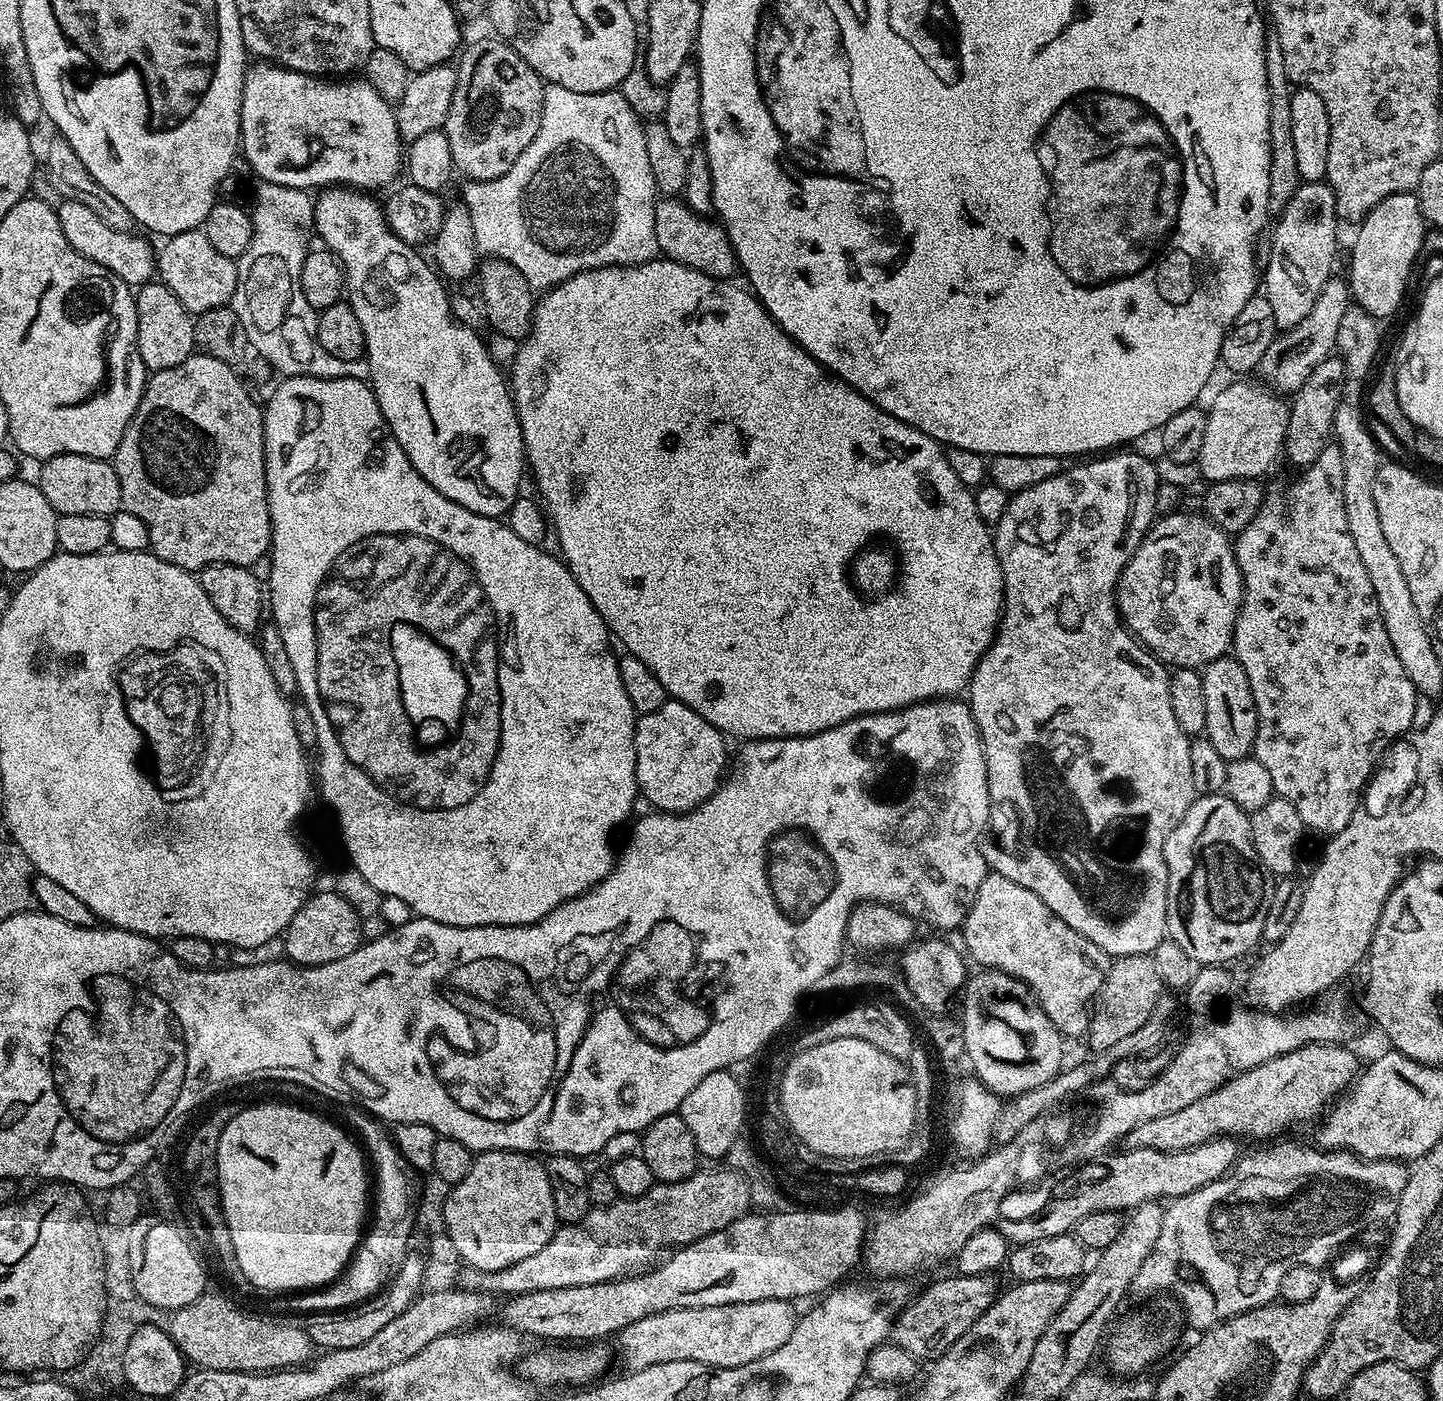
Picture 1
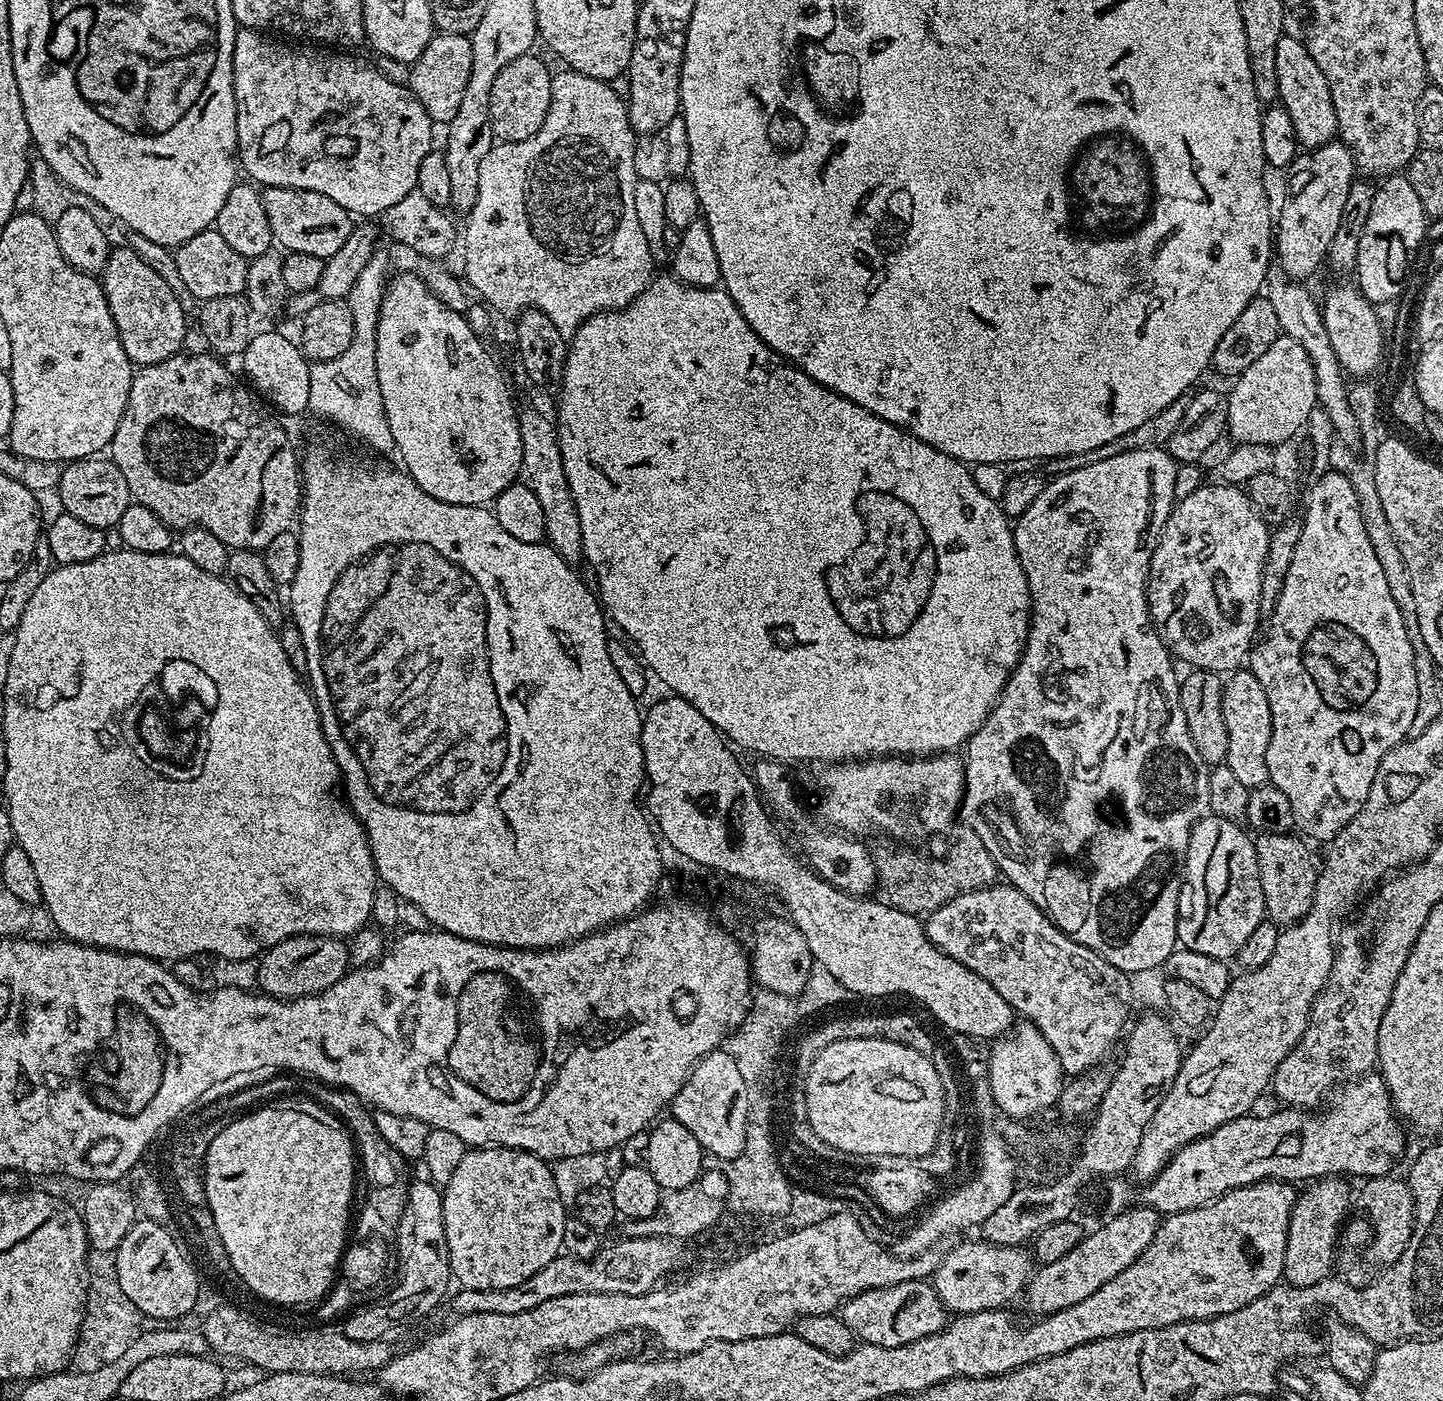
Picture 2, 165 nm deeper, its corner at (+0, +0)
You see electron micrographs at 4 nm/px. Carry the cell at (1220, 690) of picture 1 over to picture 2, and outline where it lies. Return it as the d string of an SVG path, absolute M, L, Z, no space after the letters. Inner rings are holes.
M1237 670L1224 680L1222 690L1222 719L1226 721L1226 758L1224 763L1230 766L1233 774L1242 781L1242 786L1249 790L1269 783L1266 770L1266 746L1270 746L1272 719L1270 718L1270 702L1266 702L1266 690L1262 690L1262 682L1254 678L1250 670Z

